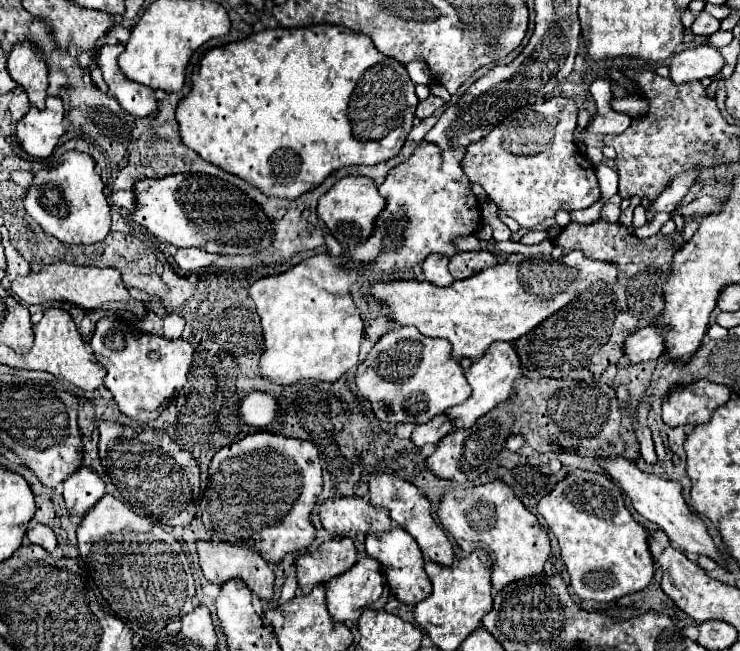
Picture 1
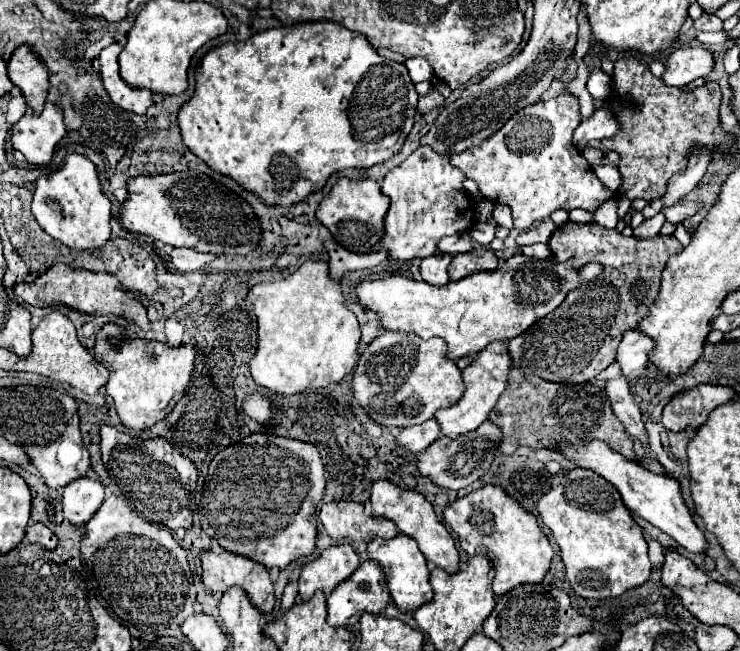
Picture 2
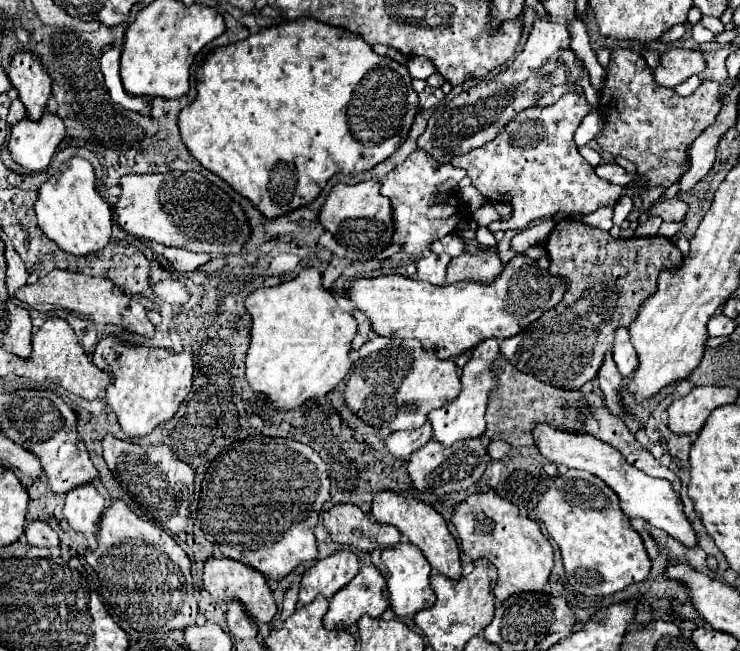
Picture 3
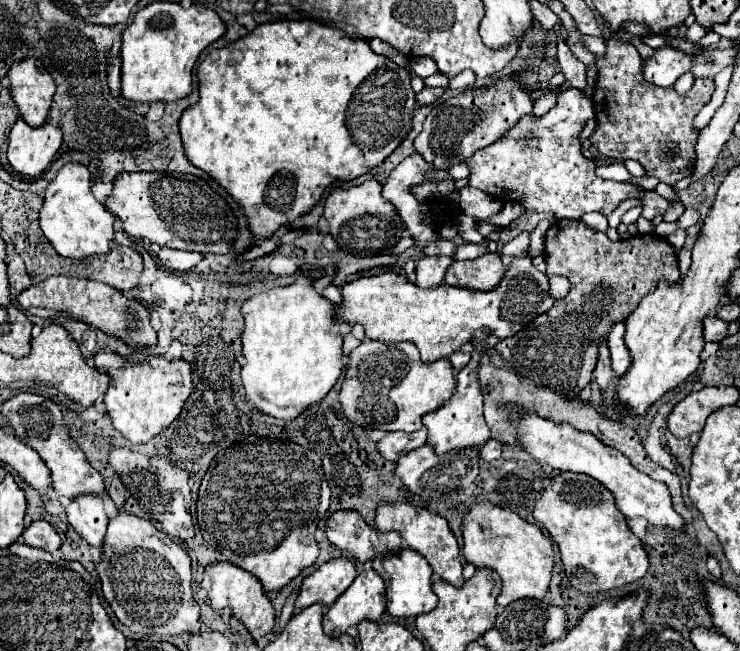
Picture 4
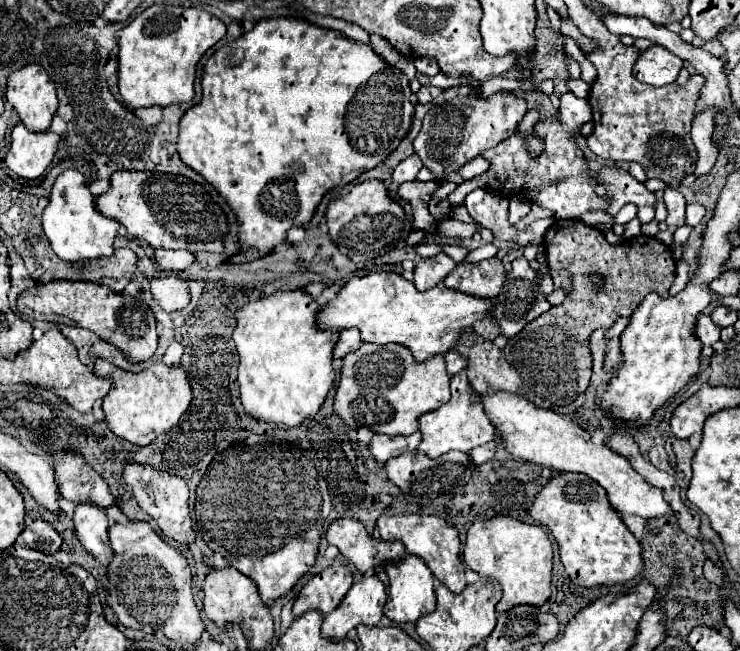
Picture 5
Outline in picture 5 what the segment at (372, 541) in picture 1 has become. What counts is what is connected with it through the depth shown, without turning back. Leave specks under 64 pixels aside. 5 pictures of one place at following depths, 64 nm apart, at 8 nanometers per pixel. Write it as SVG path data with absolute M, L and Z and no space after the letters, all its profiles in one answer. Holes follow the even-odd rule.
M404 556L398 562L388 562L382 564L376 570L376 576L384 582L386 586L386 594L388 594L388 602L384 606L384 614L402 624L402 622L410 622L410 620L418 620L424 614L434 612L436 608L436 594L434 594L434 576L428 570L428 566L424 564L424 560L420 560L420 556Z

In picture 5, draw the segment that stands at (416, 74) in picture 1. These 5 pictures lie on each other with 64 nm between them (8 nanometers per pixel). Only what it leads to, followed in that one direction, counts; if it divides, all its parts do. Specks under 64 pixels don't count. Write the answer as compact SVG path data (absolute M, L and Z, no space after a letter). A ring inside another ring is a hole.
M418 58L418 60L414 60L414 66L424 76L432 76L432 74L438 74L440 72L436 60L432 60L432 58Z

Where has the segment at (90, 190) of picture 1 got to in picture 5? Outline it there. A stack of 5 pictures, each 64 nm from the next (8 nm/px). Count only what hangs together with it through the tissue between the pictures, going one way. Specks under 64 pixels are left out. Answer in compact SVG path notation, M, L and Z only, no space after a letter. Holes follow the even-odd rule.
M74 168L64 170L56 178L48 200L50 202L48 202L44 216L42 216L42 228L50 240L52 250L62 260L76 262L76 260L84 260L84 258L110 256L114 252L112 244L114 244L114 238L118 234L120 224L114 218L104 216L96 208L96 200L88 190L86 176L80 170L74 170Z

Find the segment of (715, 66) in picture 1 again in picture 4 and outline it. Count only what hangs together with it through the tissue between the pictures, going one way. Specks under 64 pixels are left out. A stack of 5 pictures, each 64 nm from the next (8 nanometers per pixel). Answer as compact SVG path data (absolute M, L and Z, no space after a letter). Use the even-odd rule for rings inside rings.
M664 46L644 62L644 76L648 76L648 80L656 86L670 88L682 74L690 72L694 64L696 60L692 54L680 52L678 48Z

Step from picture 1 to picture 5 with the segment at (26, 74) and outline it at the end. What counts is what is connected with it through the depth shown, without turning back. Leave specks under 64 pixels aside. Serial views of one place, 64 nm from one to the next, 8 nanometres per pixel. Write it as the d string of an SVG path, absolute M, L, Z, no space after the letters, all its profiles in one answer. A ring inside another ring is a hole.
M36 62L26 64L10 74L6 100L18 112L20 122L32 132L48 130L58 108L56 86L48 72L44 72L44 68Z

